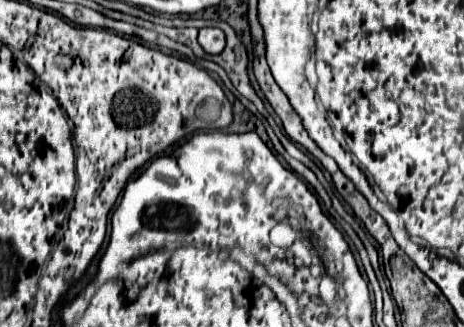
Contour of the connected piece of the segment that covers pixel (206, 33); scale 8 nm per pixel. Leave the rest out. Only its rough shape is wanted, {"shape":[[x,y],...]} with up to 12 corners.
{"shape":[[216,27],[200,29],[198,43],[206,53],[222,53],[226,37]]}

